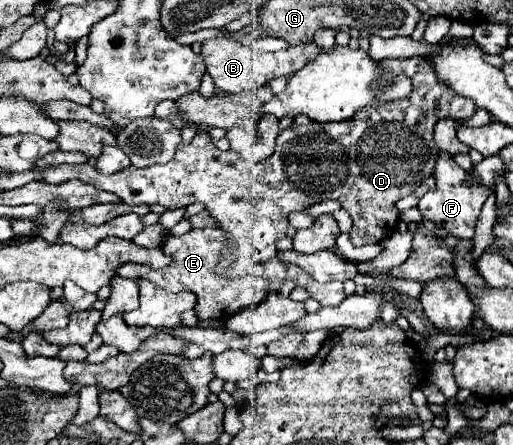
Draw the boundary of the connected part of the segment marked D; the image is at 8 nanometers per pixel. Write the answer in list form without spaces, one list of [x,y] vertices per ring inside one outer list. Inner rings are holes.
[[[426,57],[384,59],[382,65],[390,73],[406,73],[414,85],[412,95],[390,105],[362,109],[354,121],[330,125],[292,125],[276,137],[276,151],[254,167],[242,163],[234,151],[220,151],[214,147],[210,135],[202,131],[190,145],[180,145],[172,161],[166,165],[152,165],[138,169],[130,165],[112,175],[102,175],[94,165],[58,165],[42,171],[44,183],[62,183],[66,179],[80,179],[98,189],[116,193],[124,203],[160,203],[166,209],[180,209],[192,203],[202,203],[224,229],[224,245],[218,253],[216,273],[226,279],[244,275],[270,277],[272,289],[282,279],[298,281],[300,267],[280,261],[276,241],[286,235],[288,213],[312,207],[324,199],[336,199],[352,217],[354,225],[350,241],[354,247],[380,243],[396,231],[398,211],[396,201],[410,195],[422,181],[426,181],[436,167],[440,149],[434,141],[434,125],[442,117],[468,121],[476,113],[470,99],[458,97],[446,89],[434,75]]]

